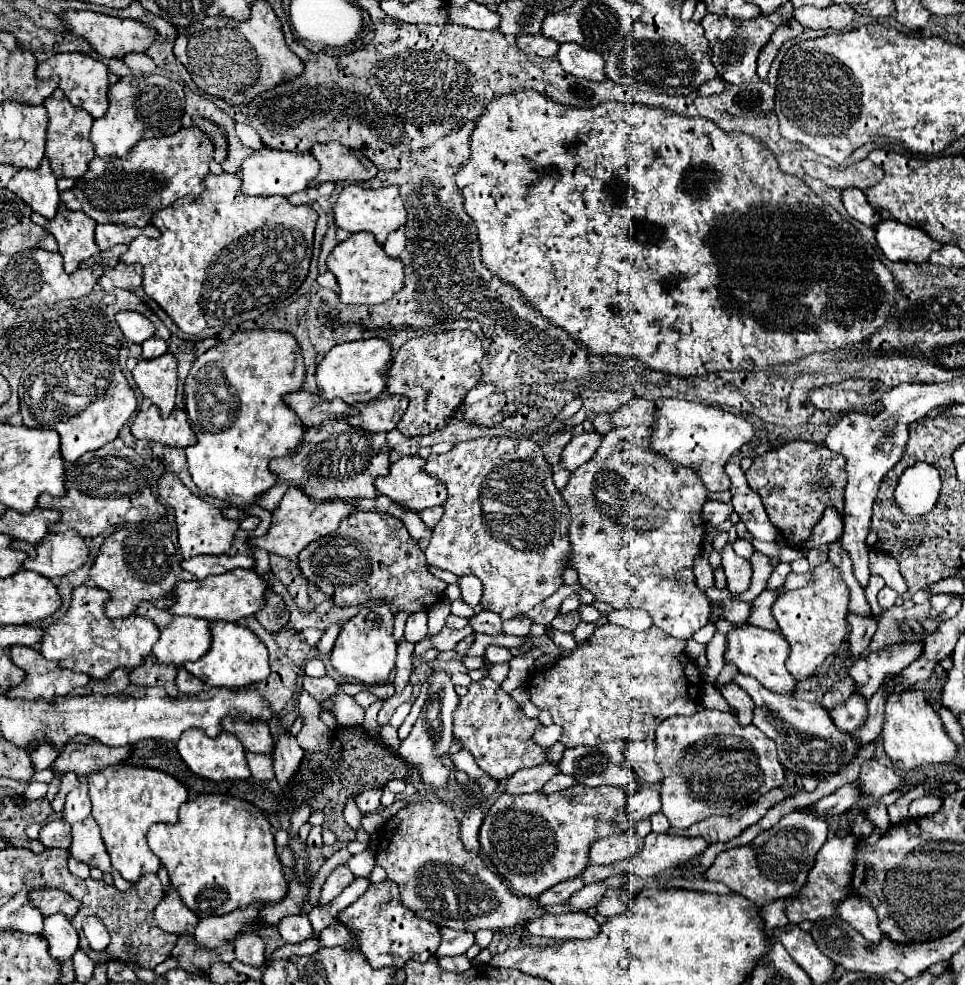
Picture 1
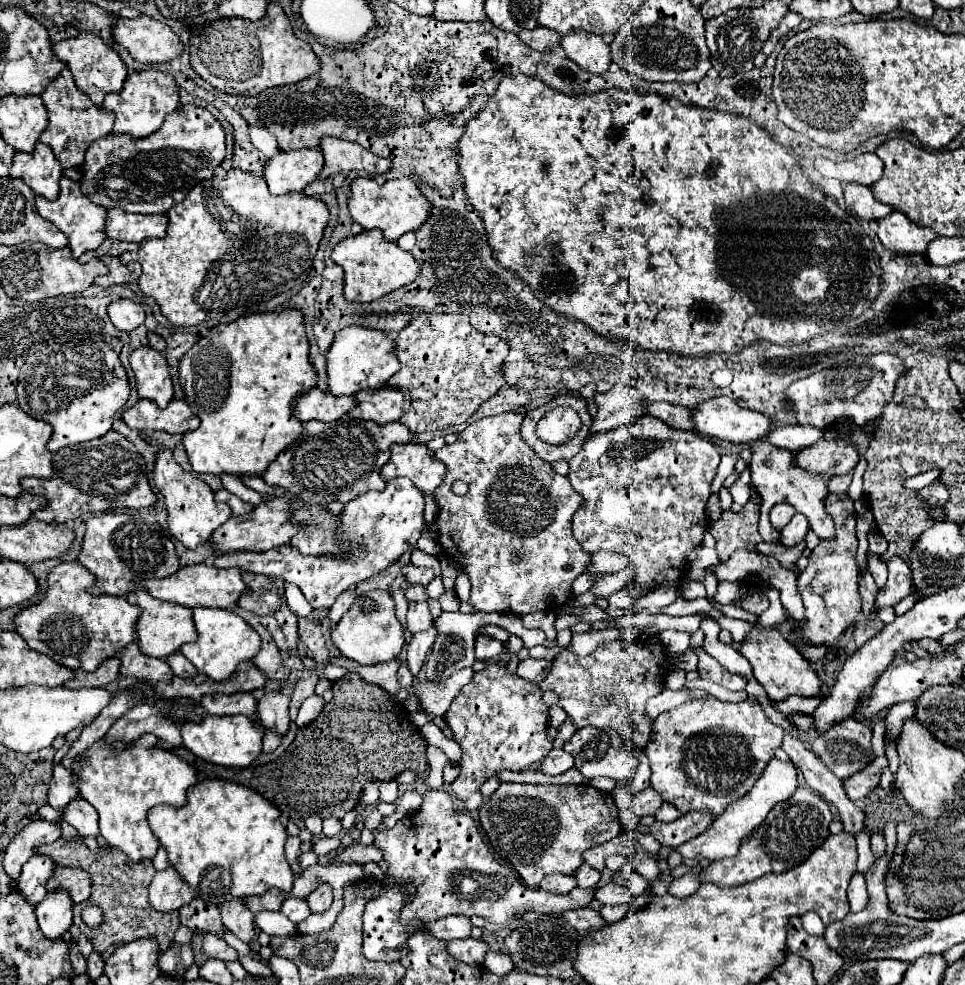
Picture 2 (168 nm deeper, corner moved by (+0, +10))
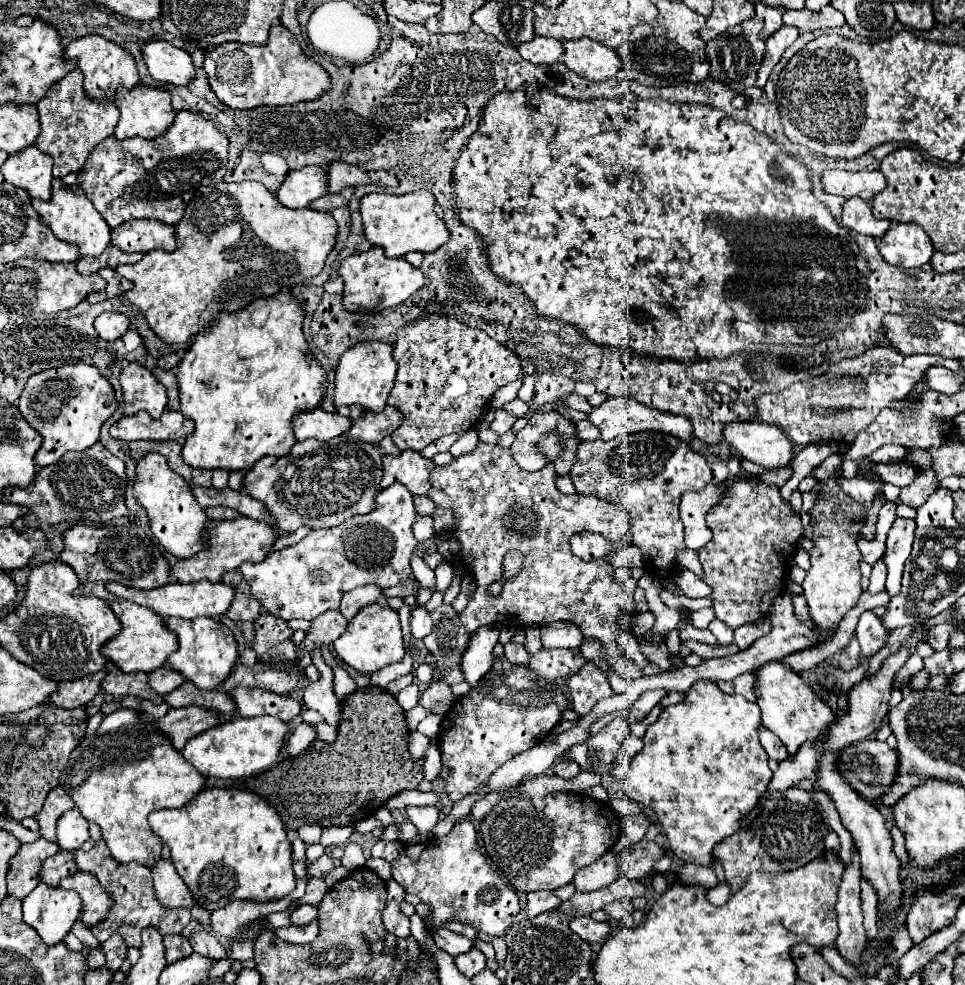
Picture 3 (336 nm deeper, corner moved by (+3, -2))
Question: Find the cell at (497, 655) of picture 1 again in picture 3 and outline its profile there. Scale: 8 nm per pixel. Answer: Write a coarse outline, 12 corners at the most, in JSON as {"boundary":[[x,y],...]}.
{"boundary":[[482,626],[462,656],[466,682],[476,686],[494,664],[500,630]]}

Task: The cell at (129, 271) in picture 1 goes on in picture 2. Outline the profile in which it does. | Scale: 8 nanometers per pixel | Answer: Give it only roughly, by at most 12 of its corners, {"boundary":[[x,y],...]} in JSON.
{"boundary":[[115,256],[101,258],[109,274],[95,284],[135,284],[141,276],[137,262],[121,264]]}

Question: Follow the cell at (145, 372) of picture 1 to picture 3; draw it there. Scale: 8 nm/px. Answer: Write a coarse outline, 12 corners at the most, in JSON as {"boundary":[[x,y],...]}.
{"boundary":[[138,362],[120,384],[124,414],[162,416],[166,388]]}

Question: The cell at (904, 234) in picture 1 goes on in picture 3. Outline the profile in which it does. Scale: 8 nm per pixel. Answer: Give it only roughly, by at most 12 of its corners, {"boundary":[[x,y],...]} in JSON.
{"boundary":[[892,222],[878,250],[888,264],[920,268],[934,246],[920,226]]}

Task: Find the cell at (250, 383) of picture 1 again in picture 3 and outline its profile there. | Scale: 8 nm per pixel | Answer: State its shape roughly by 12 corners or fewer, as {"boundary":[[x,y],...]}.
{"boundary":[[282,290],[178,364],[182,460],[250,470],[296,444],[326,374]]}

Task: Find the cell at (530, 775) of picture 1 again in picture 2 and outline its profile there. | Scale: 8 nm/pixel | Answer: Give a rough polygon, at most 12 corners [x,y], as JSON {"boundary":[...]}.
{"boundary":[[553,748],[541,762],[543,774],[567,772],[575,766],[573,756]]}

